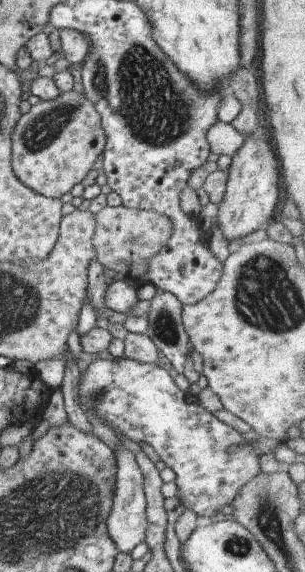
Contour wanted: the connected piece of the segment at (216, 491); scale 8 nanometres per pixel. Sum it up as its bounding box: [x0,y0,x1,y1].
[77,355,260,517]

